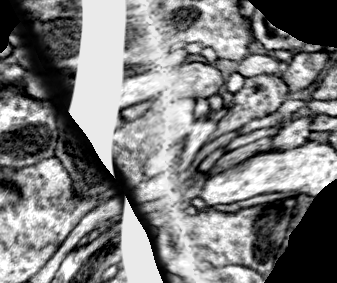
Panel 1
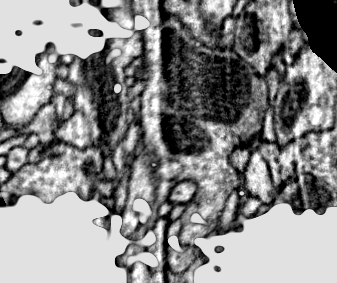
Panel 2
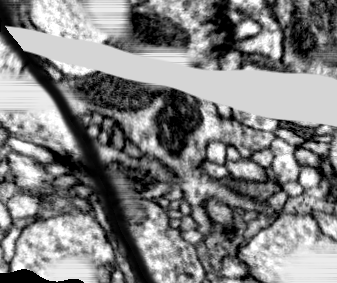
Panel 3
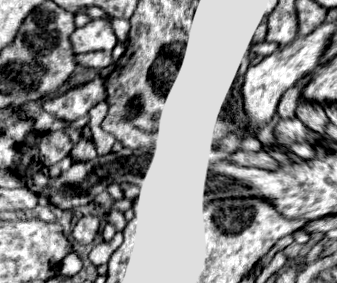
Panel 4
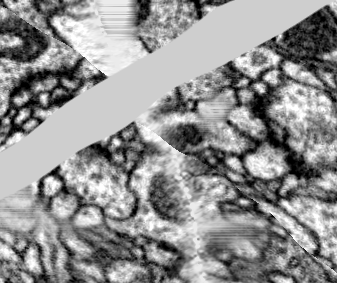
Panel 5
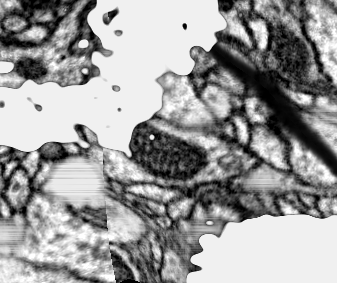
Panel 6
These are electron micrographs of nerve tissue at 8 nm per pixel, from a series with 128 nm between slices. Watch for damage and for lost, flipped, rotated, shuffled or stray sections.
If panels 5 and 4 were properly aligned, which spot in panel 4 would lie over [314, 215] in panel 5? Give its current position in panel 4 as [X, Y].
[26, 243]

